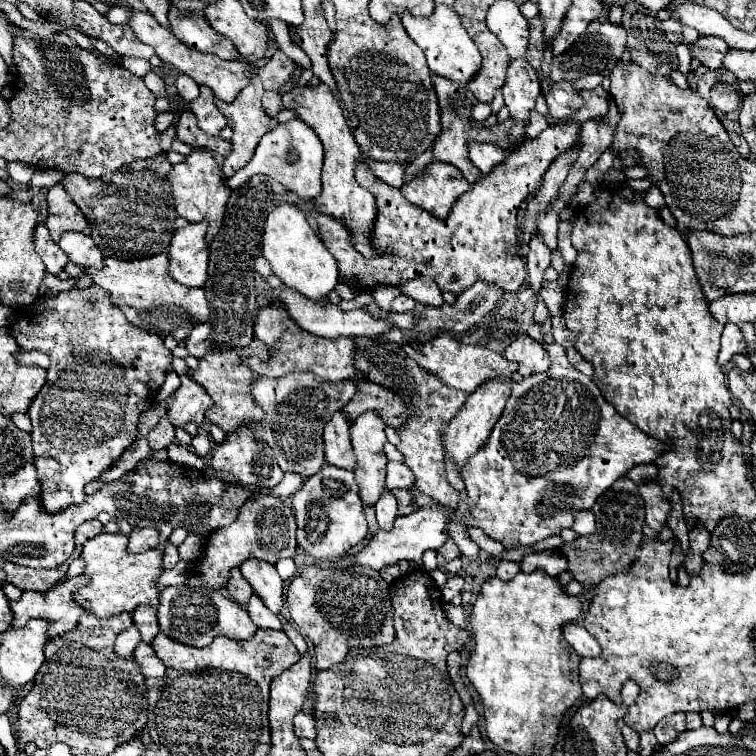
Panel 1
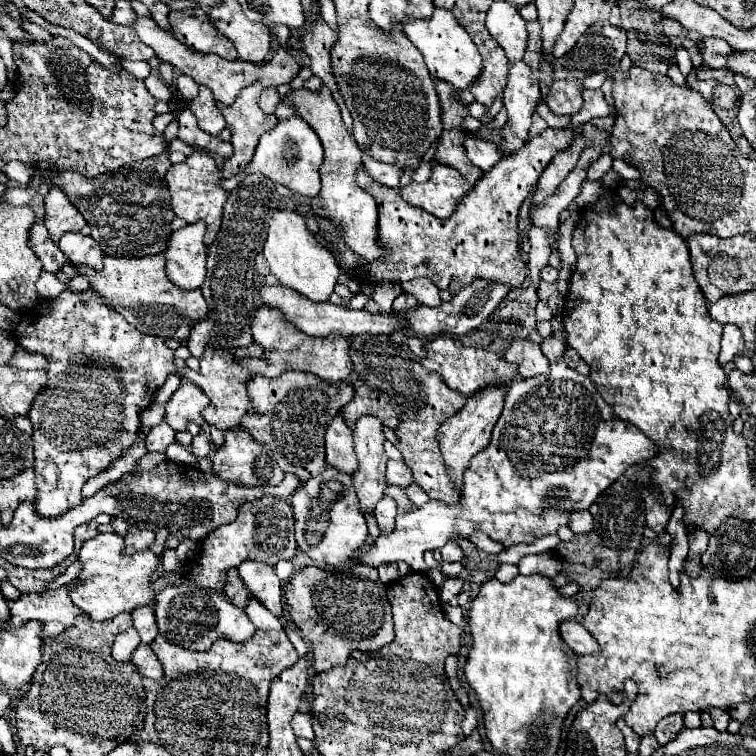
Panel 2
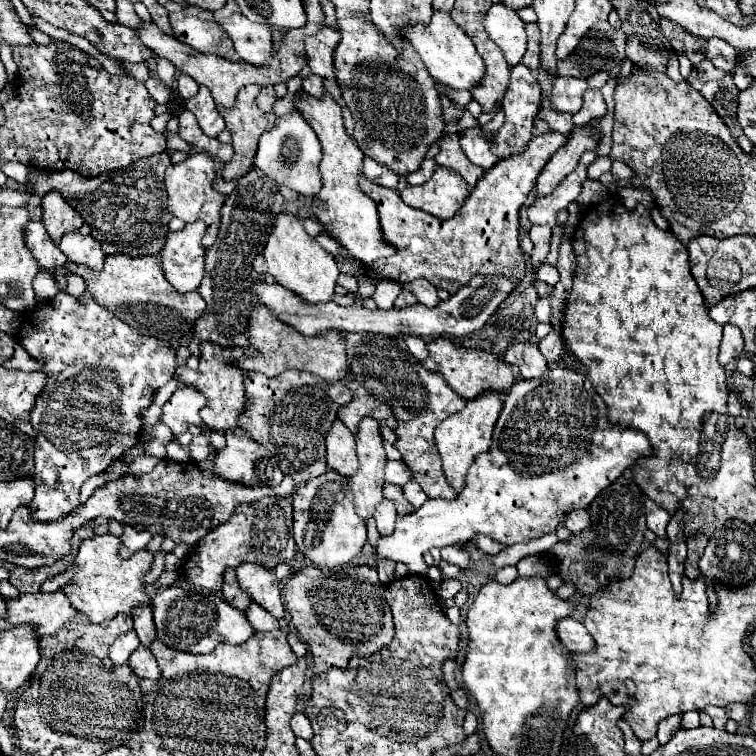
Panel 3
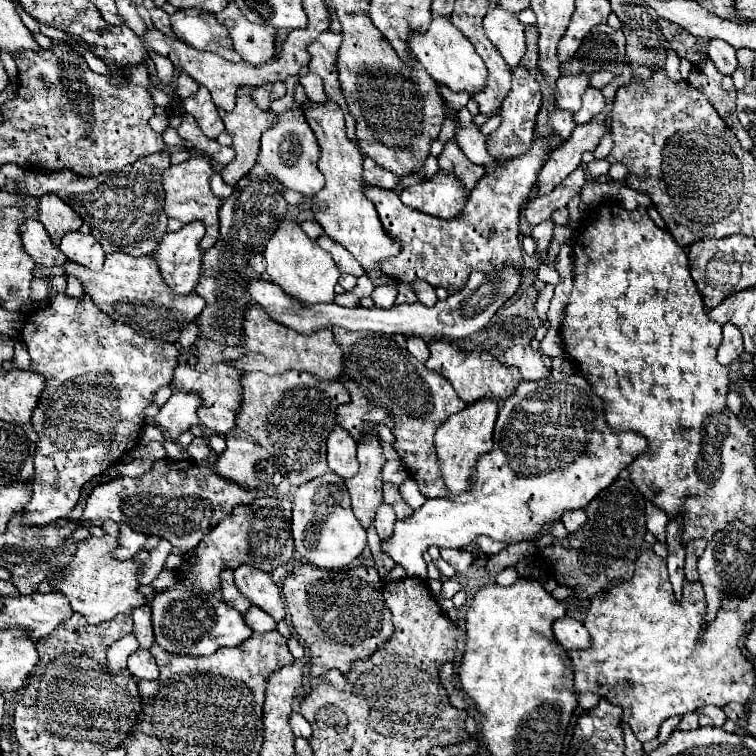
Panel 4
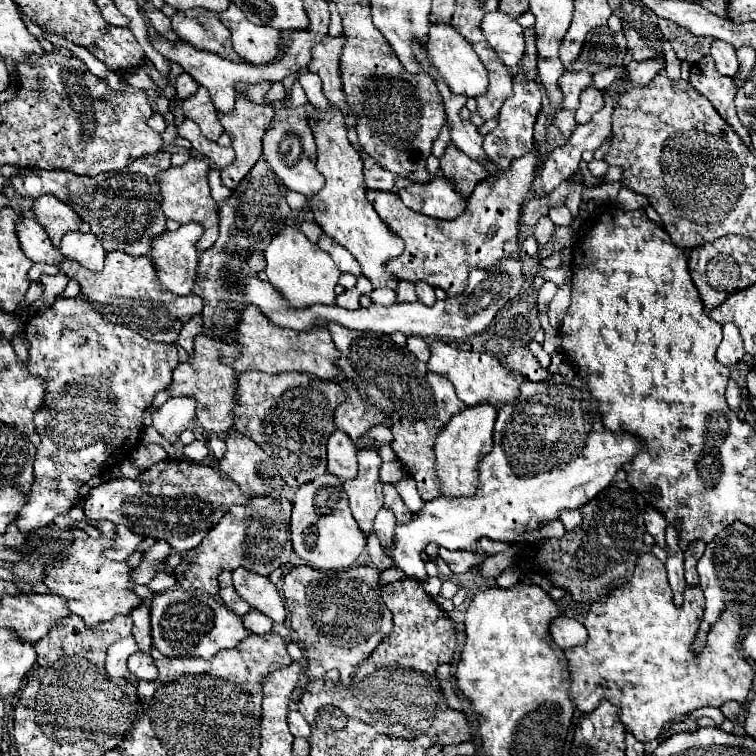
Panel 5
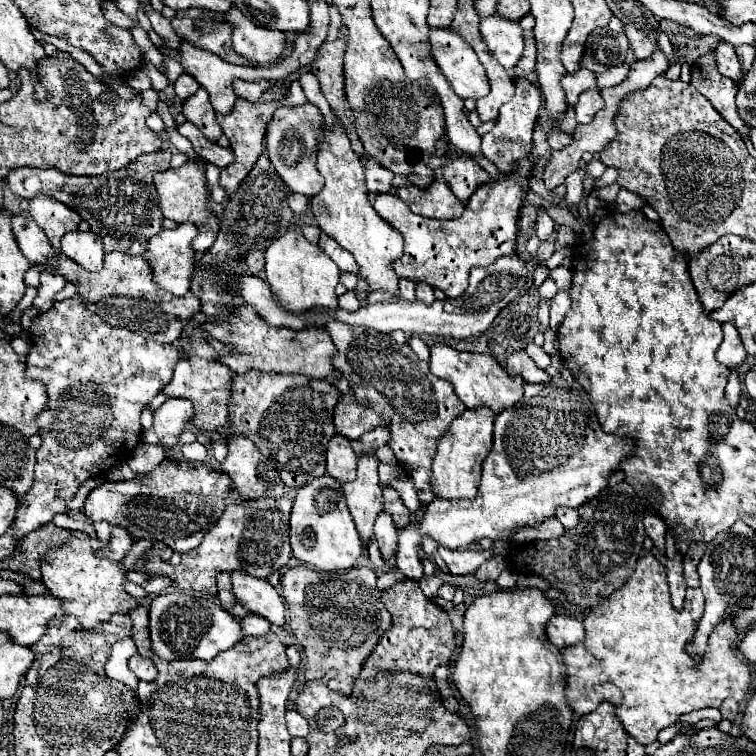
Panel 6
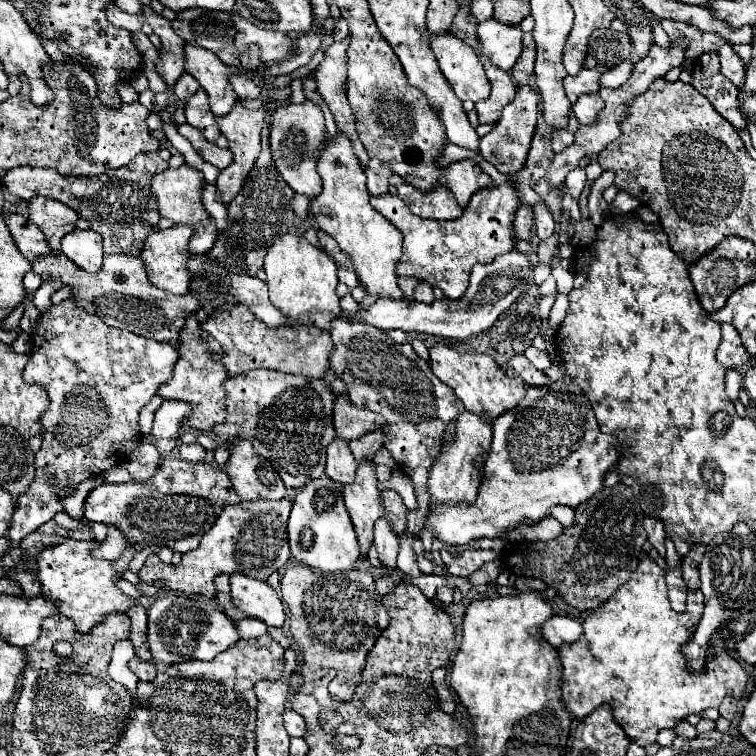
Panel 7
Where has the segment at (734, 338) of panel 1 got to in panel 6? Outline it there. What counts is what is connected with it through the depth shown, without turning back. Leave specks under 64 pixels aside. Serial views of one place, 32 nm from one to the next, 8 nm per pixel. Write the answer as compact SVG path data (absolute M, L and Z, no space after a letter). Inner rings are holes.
M726 322L722 326L722 332L724 332L724 340L716 352L716 360L728 368L736 368L744 362L746 358L746 352L744 352L744 346L742 346L742 340L740 340L740 334L736 330L734 324Z

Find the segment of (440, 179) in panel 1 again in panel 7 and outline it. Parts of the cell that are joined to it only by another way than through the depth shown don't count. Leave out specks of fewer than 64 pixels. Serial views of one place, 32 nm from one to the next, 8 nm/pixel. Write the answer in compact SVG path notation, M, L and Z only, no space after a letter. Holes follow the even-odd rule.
M440 182L432 192L420 192L410 184L398 186L398 196L408 204L408 208L420 218L454 220L462 216L462 208L452 196L452 192Z

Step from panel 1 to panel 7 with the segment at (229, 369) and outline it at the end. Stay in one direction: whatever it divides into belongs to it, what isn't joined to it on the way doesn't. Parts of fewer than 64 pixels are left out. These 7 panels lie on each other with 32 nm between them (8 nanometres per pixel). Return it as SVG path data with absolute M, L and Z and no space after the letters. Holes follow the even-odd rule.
M191 314L186 318L186 323L182 332L180 332L180 338L182 344L178 348L178 362L174 366L174 376L172 380L162 386L158 390L158 394L162 398L174 398L174 400L186 400L192 404L192 414L188 420L184 420L186 426L190 428L196 428L200 432L204 430L212 430L214 426L218 424L224 424L226 420L226 390L224 390L224 382L230 378L228 376L228 370L224 368L224 364L216 362L210 352L212 348L206 346L206 338L202 336L204 330L200 328L200 323L196 319L195 314Z

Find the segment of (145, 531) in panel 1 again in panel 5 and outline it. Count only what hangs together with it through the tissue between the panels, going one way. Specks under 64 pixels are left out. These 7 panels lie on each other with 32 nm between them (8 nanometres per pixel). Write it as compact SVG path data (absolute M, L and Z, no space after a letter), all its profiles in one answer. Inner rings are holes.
M120 524L116 526L116 538L114 538L114 548L108 550L108 558L112 560L126 560L136 552L136 548L142 544L142 536L134 534L128 526Z

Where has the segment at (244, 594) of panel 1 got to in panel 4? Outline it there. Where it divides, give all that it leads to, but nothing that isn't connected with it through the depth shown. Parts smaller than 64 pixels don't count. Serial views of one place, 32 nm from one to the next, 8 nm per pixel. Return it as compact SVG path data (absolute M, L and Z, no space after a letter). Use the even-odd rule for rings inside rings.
M224 570L222 572L222 598L230 608L236 608L238 612L246 614L246 610L250 608L250 600L240 594L240 590L234 584L234 570Z

